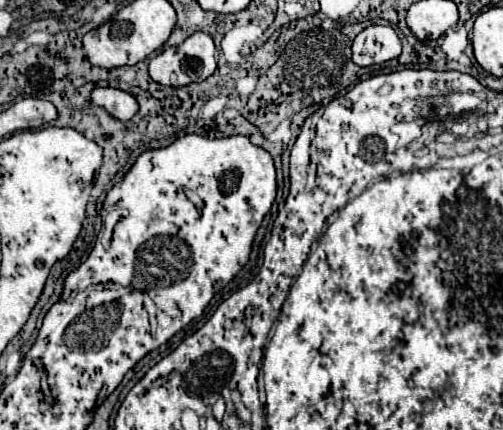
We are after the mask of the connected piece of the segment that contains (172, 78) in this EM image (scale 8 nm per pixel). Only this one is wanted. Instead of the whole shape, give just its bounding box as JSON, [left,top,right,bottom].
[148,33,216,87]

